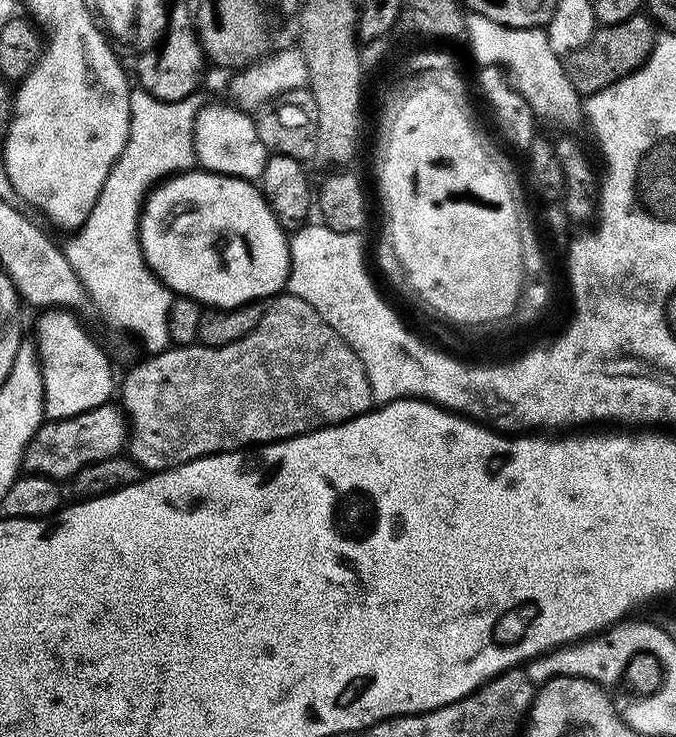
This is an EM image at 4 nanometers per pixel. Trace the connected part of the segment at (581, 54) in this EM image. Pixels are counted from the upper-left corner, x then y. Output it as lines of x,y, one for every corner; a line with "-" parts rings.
644,14
626,18
626,22
597,27
590,42
586,42
586,46
571,53
566,60
566,67
576,91
581,97
587,98
593,96
598,90
626,78
632,72
638,71
652,53
657,35
657,25

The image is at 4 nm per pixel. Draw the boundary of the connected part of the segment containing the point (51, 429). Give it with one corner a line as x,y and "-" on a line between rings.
109,402
77,416
48,420
30,438
24,450
23,467
34,476
48,476
57,482
71,481
73,476
94,462
102,462
125,451
128,439
128,422
123,407

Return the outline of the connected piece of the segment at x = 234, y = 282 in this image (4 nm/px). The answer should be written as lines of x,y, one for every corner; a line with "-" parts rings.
189,170
156,185
140,209
140,245
148,265
176,296
189,296
201,305
237,308
240,304
272,298
288,283
290,240
251,180
222,176
219,172

